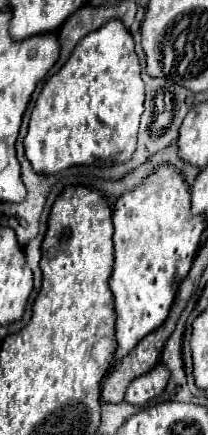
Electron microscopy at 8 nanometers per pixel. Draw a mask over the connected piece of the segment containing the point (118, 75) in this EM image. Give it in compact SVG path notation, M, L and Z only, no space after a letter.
M113 19L105 23L105 27L81 39L67 63L43 85L35 101L29 131L25 137L25 155L33 171L39 175L51 175L73 165L93 165L95 161L109 161L109 165L129 161L137 145L137 129L139 117L143 113L143 101L145 85L141 78L139 57L133 49L133 37L121 21Z

